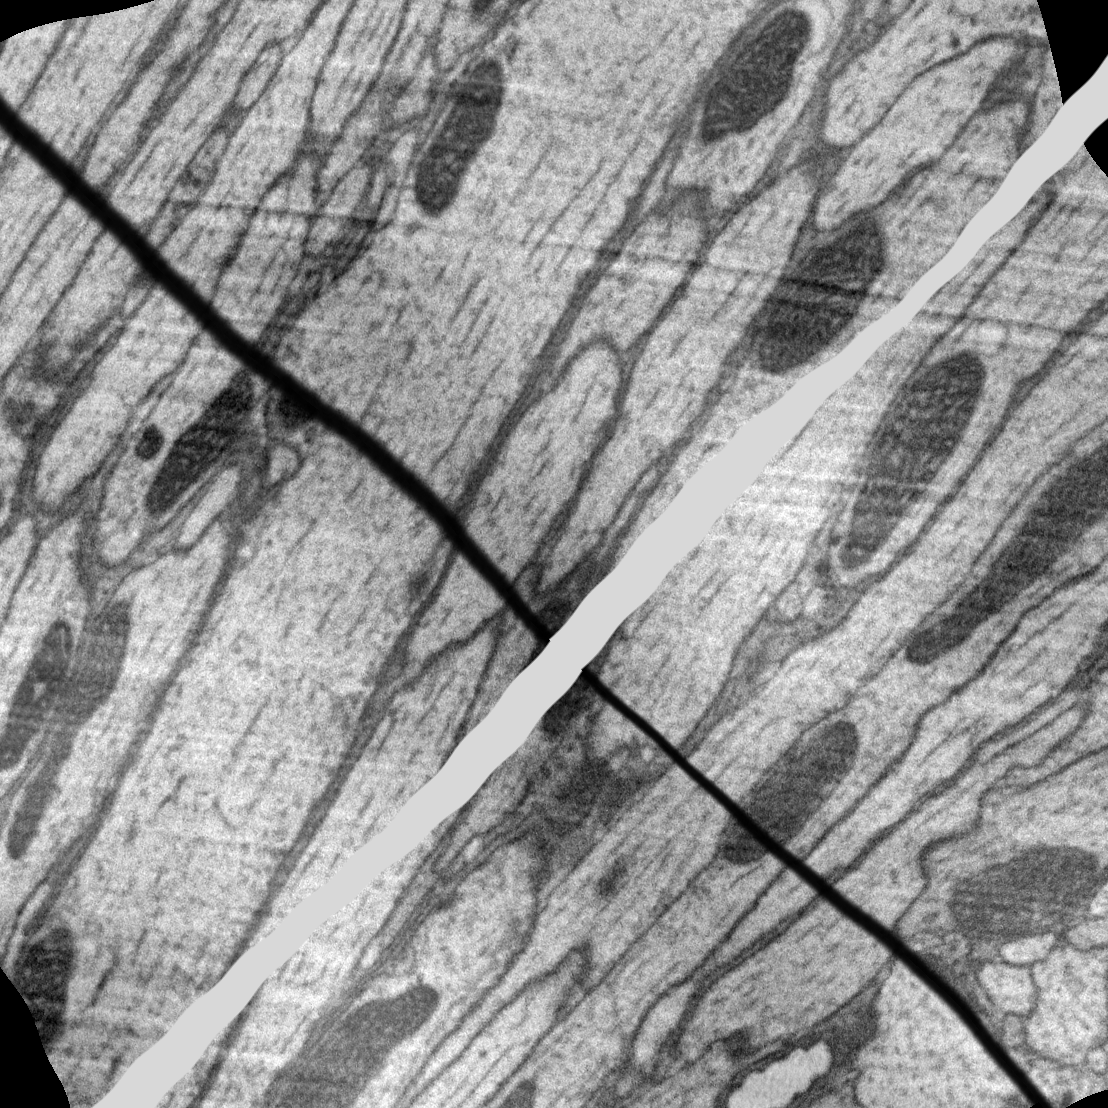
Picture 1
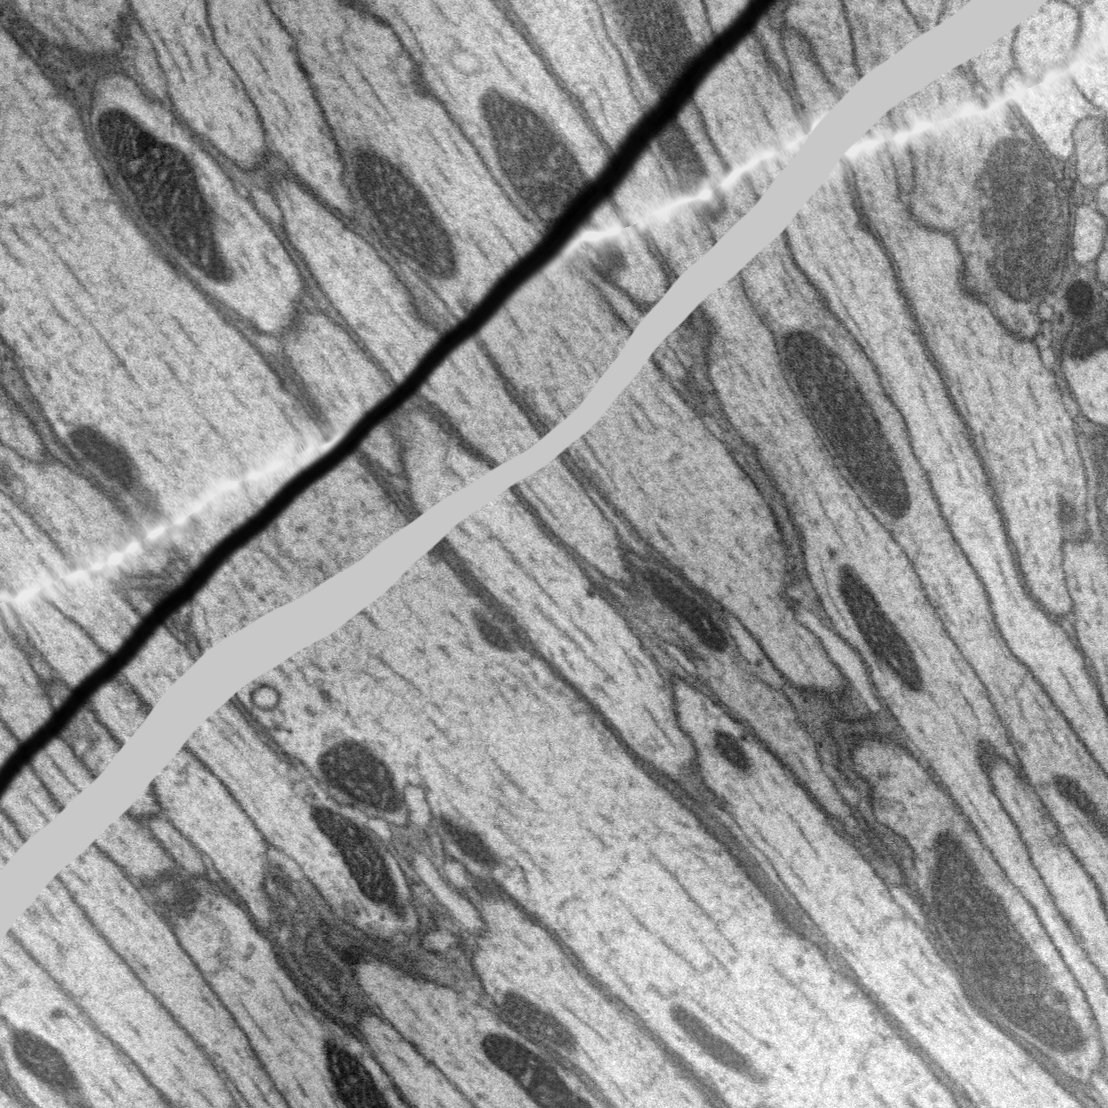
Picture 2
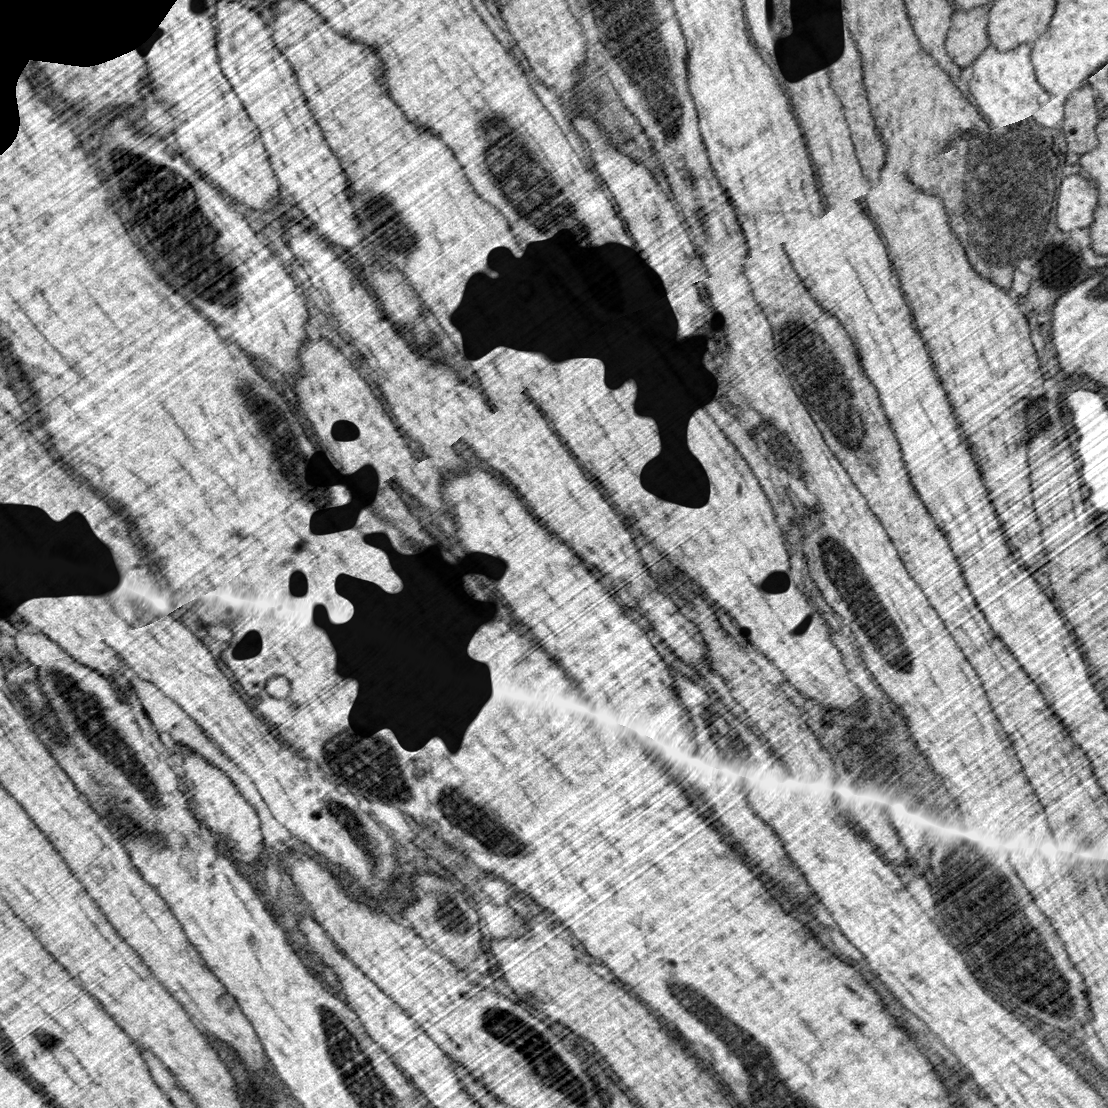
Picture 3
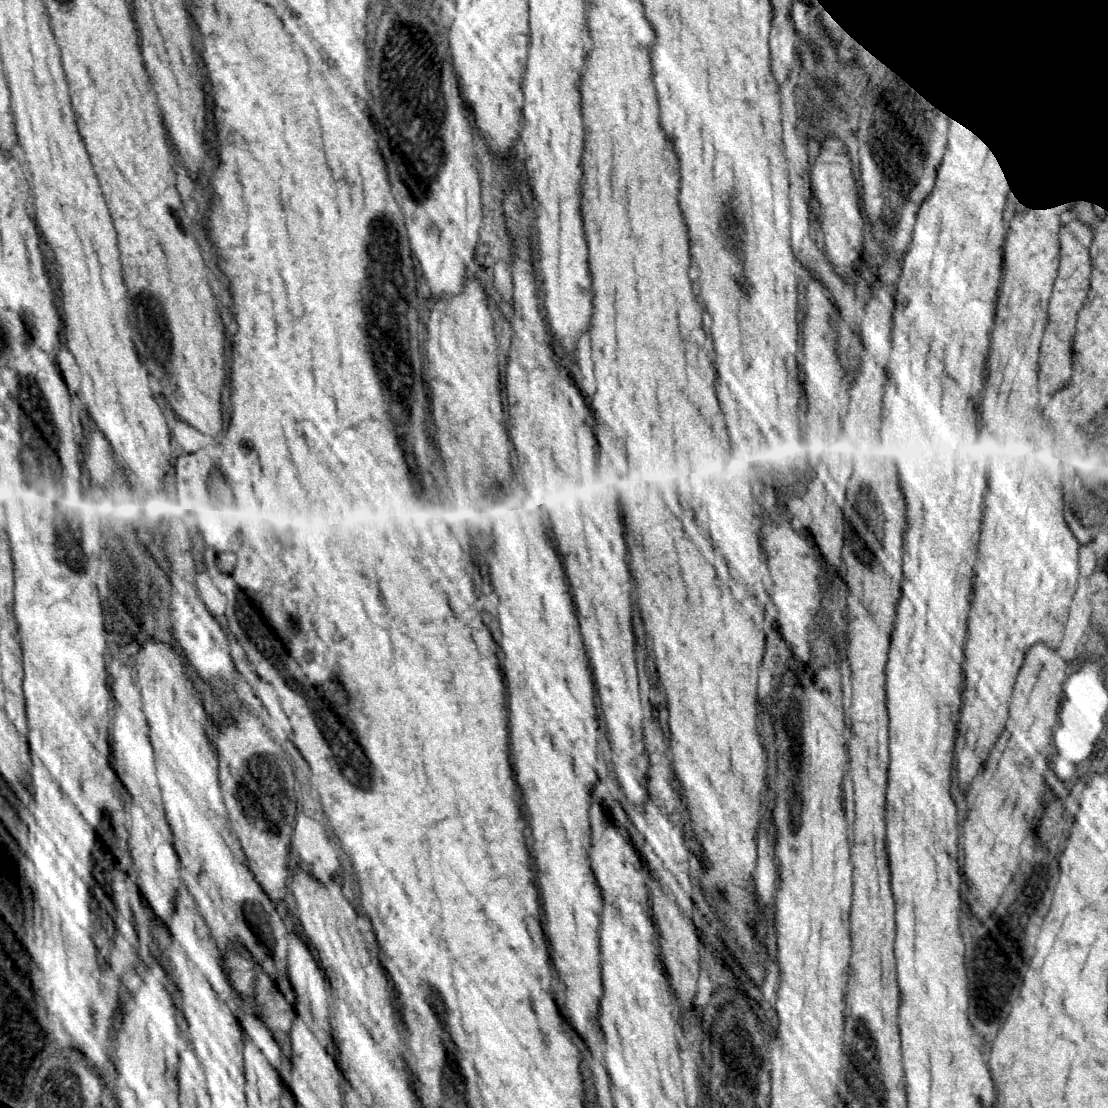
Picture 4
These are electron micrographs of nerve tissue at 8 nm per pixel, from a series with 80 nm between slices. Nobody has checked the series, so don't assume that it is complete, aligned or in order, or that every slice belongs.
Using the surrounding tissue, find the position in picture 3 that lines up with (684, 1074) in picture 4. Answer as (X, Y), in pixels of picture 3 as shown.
(945, 936)

